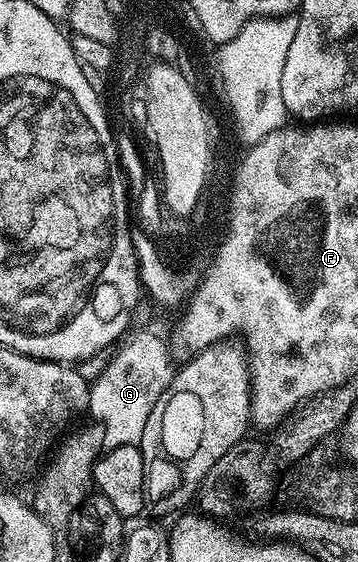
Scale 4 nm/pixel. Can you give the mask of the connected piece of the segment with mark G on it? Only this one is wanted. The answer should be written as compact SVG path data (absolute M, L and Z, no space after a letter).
M133 330L118 346L118 351L112 353L109 361L99 377L91 382L89 407L87 412L101 427L103 446L110 448L120 445L138 445L143 437L144 426L148 421L152 408L167 390L176 372L172 367L172 357L169 344L150 331Z

